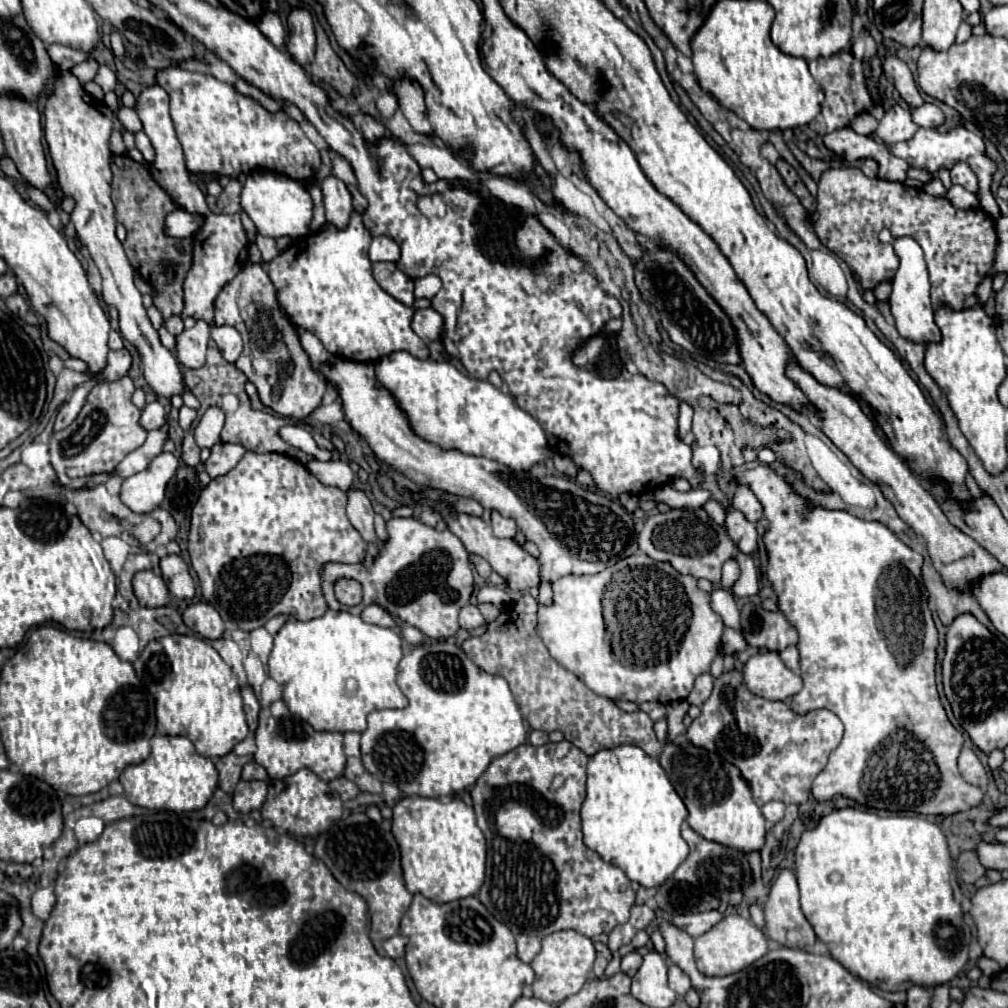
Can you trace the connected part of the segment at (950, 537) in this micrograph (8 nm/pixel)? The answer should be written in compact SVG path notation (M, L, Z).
M794 363L786 369L786 373L810 397L810 403L816 409L816 417L820 419L822 431L826 433L826 437L830 437L830 441L852 461L852 465L866 479L870 479L874 485L880 487L884 497L894 505L894 509L900 515L900 519L906 521L916 533L920 533L926 539L928 553L930 553L930 557L934 561L934 567L938 569L938 573L942 575L946 585L950 585L954 589L968 591L968 583L976 581L980 575L1004 569L972 537L964 535L954 525L950 525L950 521L942 513L940 505L934 501L934 497L930 497L930 493L926 493L926 487L922 485L922 481L910 471L906 461L902 461L878 437L878 433L874 429L874 423L862 413L860 405L850 395L842 393L836 387L828 387L828 385L818 383L808 371L804 371L802 367L798 367Z

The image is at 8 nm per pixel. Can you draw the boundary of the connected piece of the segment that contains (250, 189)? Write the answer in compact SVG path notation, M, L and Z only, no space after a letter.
M254 171L246 177L246 183L240 193L240 207L250 215L258 233L264 237L304 237L308 235L308 225L312 219L312 199L310 193L290 177L272 173L272 171Z

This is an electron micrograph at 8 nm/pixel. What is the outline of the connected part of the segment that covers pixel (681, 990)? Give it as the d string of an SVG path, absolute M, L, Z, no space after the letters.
M670 965L670 973L668 973L668 983L670 983L670 989L684 997L690 989L692 989L692 983L690 983L690 977L686 973L682 973L682 969L678 969L676 965Z

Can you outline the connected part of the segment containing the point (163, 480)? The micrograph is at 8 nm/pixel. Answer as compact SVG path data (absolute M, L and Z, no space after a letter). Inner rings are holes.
M160 453L144 471L128 477L122 483L122 503L134 513L150 513L158 509L164 499L166 485L174 477L178 467L180 461L172 453Z

